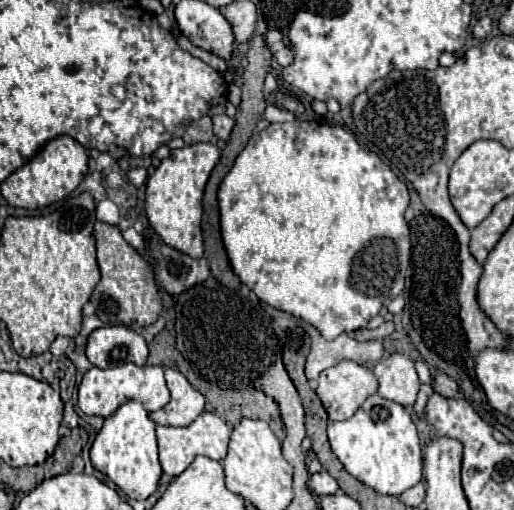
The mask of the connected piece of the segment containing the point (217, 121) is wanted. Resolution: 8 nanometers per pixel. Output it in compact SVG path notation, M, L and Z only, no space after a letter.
M227 114L213 116L213 134L215 134L219 140L229 140L231 130L233 130L233 124L235 124L235 120L229 118Z

